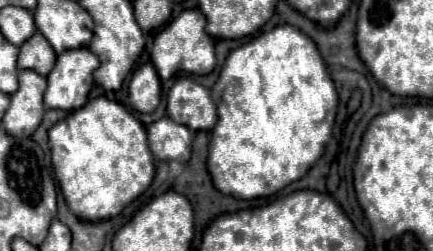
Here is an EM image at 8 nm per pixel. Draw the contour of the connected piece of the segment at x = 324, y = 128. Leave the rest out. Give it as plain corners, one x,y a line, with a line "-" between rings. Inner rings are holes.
289,24
275,26
271,32
259,34
251,42
231,50
211,88
211,98
219,118
211,132
207,168
219,192
243,200
271,196
303,178
321,158
337,114
337,90
315,42

